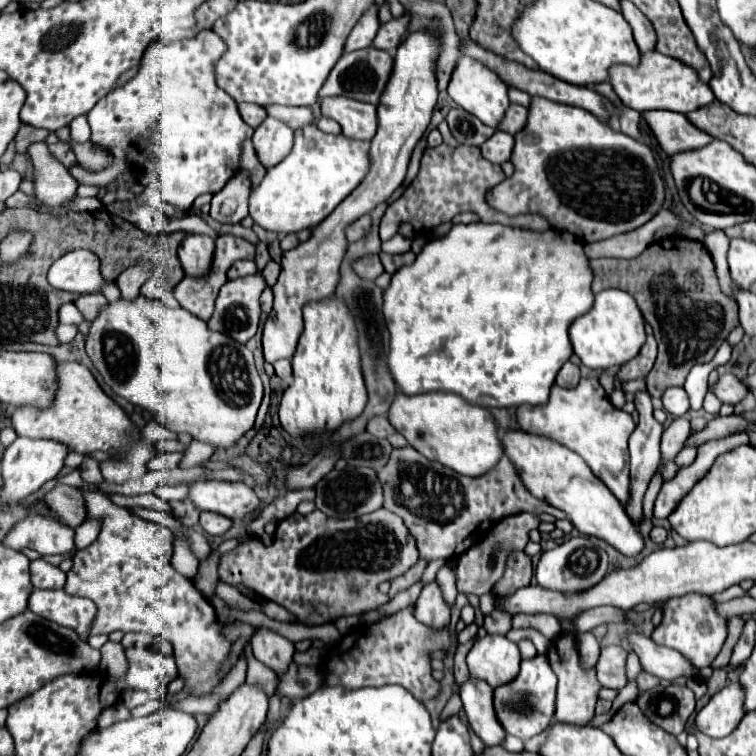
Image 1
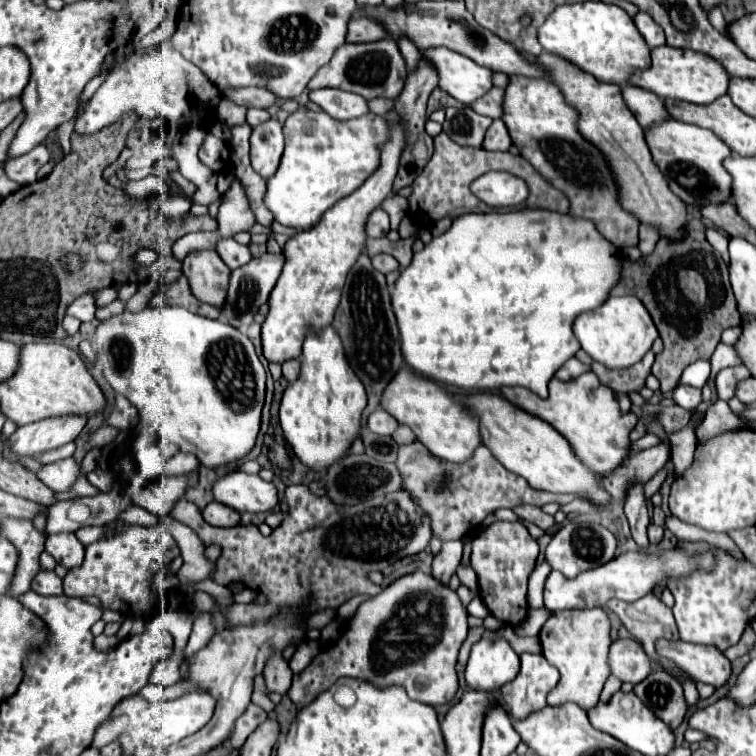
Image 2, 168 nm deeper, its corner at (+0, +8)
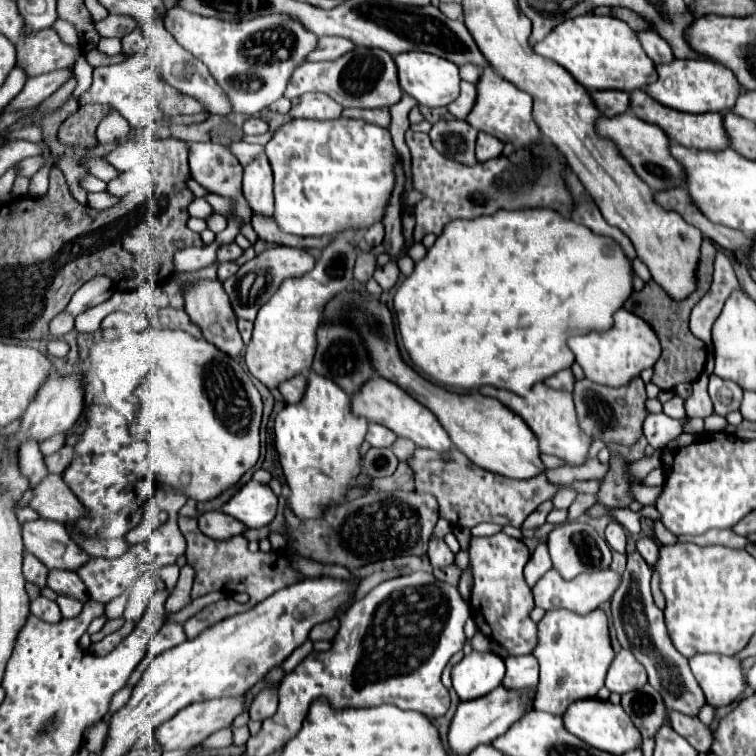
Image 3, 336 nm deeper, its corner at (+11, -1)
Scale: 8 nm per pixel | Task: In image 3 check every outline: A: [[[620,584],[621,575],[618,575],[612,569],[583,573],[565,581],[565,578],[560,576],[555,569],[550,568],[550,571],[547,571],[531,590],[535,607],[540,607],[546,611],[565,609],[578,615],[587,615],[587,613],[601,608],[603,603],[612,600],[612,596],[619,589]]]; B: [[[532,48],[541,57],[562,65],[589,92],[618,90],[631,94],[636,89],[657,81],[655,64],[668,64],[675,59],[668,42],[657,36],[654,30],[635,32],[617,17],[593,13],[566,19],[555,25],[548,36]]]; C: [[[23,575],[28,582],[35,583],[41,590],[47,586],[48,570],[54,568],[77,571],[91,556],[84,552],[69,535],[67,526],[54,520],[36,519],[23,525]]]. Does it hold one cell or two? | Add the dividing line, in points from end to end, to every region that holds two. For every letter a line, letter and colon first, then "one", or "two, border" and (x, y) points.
A: one
B: two, border (637, 32), (636, 36), (641, 49), (655, 63)
C: two, border (25, 550), (31, 552), (47, 570)

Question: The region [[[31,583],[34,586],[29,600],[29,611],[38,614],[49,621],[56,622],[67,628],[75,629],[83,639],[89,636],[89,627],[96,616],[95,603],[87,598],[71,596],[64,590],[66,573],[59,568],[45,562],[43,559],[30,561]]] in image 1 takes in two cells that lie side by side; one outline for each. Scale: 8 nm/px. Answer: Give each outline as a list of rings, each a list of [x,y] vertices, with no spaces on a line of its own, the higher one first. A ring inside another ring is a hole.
[[[35,559],[30,561],[30,572],[34,589],[64,589],[66,573],[59,566]]]
[[[33,589],[29,600],[29,611],[49,621],[56,622],[67,628],[75,629],[83,639],[89,636],[89,627],[96,616],[95,603],[87,598],[71,596],[64,589]]]

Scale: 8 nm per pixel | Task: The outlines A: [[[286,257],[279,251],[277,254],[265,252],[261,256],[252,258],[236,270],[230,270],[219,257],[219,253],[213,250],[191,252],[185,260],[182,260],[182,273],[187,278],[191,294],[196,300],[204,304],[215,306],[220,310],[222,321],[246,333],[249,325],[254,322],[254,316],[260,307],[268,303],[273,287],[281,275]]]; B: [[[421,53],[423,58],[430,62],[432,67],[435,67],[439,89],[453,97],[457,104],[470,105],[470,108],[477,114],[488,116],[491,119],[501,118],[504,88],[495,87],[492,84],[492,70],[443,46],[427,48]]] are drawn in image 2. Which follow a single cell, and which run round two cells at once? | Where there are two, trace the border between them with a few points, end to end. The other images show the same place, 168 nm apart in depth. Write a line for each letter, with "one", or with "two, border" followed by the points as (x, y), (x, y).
A: two, border (232, 271), (229, 274), (226, 298), (221, 311)
B: two, border (493, 86), (481, 95), (469, 104)

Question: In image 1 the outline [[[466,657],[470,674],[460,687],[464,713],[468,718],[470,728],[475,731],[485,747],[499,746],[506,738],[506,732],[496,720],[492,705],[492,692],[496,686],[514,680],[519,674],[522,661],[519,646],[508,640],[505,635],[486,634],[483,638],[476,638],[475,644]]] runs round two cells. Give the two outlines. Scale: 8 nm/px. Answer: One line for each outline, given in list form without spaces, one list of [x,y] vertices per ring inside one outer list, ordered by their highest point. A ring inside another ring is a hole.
[[[500,634],[476,638],[466,657],[471,675],[486,680],[491,688],[514,680],[522,661],[518,644]]]
[[[471,673],[460,687],[460,699],[470,728],[485,747],[499,746],[506,738],[506,732],[496,720],[492,705],[493,690],[486,680],[481,680]]]

